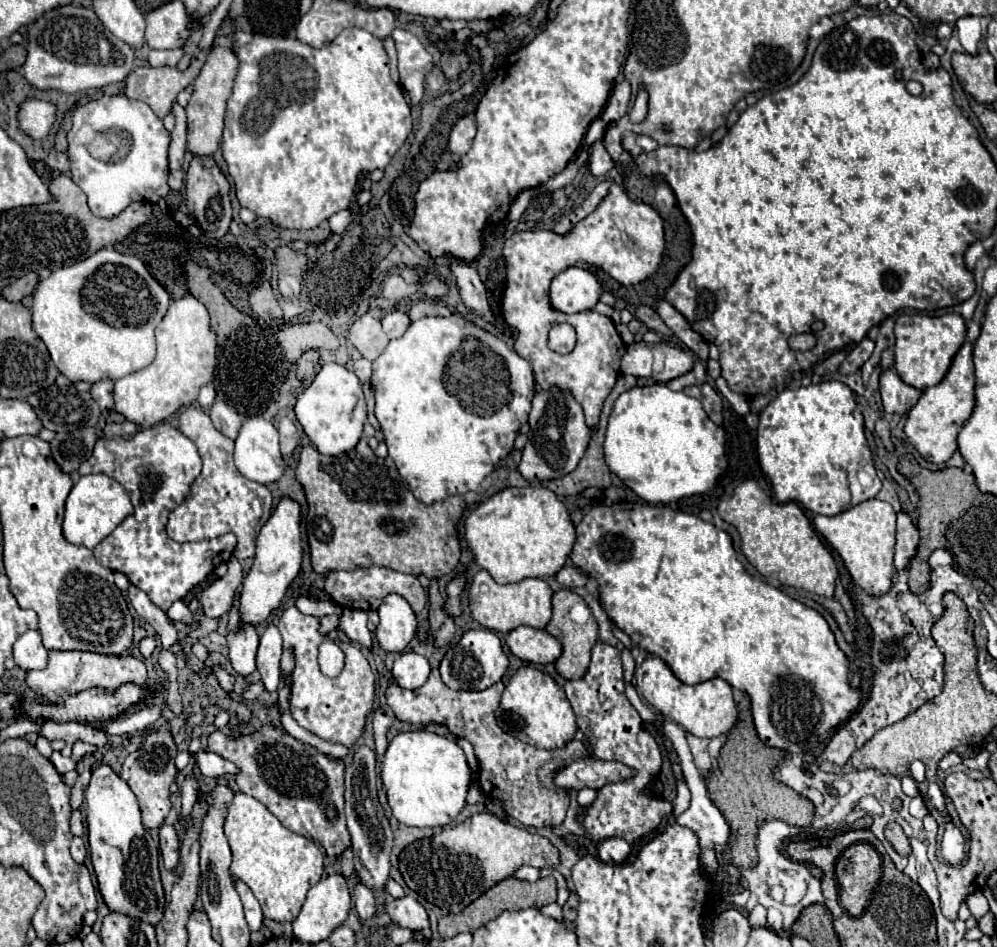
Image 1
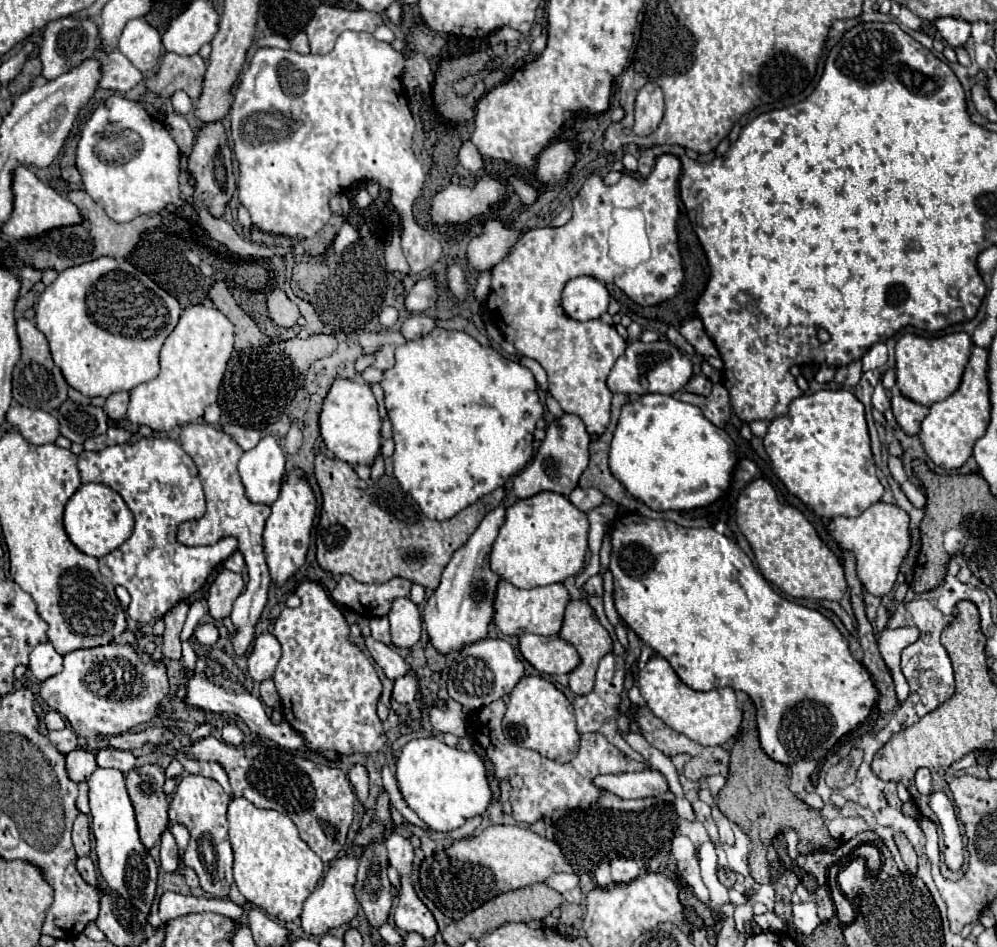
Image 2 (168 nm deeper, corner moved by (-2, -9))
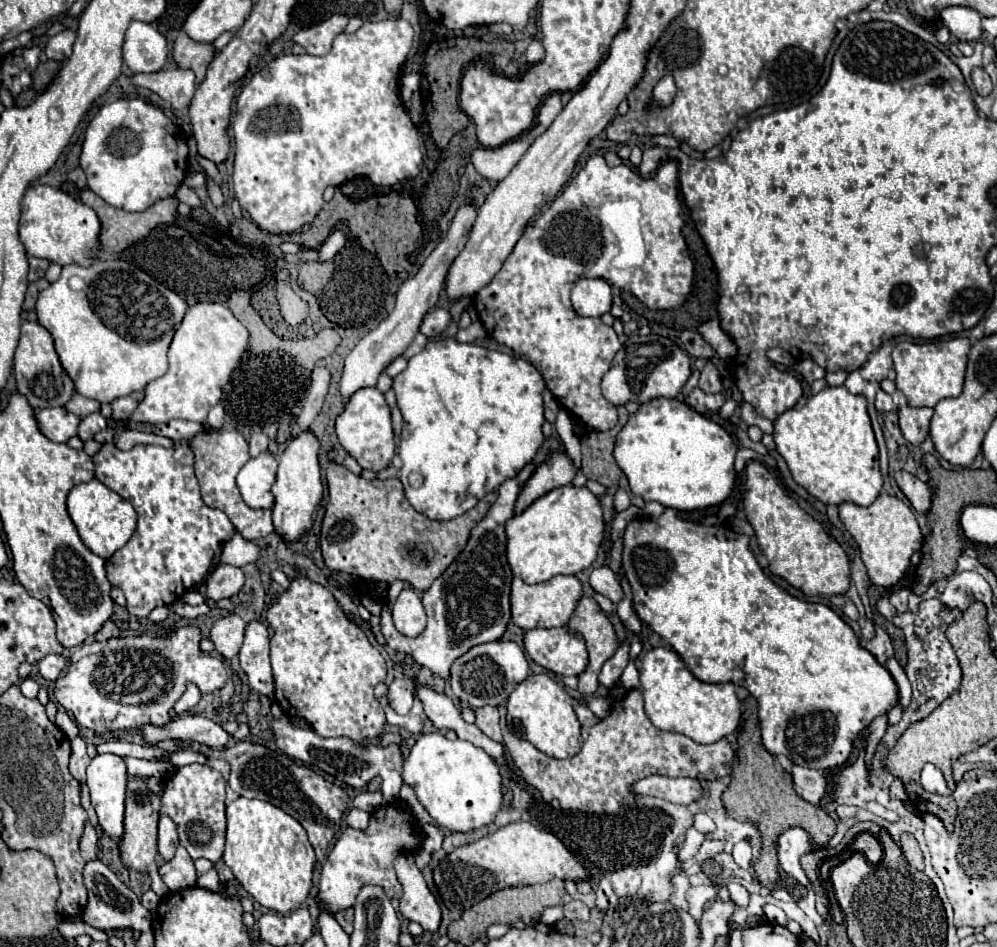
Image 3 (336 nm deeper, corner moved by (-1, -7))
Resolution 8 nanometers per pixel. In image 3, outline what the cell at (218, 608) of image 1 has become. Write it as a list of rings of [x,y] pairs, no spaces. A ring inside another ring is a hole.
[[[217,566],[205,580],[207,586],[207,598],[211,600],[223,600],[235,596],[243,588],[243,570],[237,566]]]

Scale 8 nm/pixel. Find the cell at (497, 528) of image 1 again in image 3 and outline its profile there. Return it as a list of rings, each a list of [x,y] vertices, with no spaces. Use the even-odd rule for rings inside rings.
[[[559,486],[507,522],[507,562],[527,584],[547,582],[557,574],[577,574],[595,562],[603,536],[605,520],[599,498],[585,486]]]

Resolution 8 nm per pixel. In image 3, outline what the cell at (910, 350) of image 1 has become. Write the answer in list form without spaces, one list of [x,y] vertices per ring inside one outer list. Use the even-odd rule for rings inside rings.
[[[951,338],[941,344],[913,344],[901,342],[893,348],[893,368],[897,372],[895,384],[907,398],[909,406],[933,408],[943,398],[959,396],[963,390],[963,376],[969,354],[969,338]]]

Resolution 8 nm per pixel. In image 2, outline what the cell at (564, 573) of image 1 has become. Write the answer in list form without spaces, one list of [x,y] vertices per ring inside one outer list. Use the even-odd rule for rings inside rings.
[[[592,576],[592,578],[588,578],[586,580],[586,584],[584,584],[584,592],[586,594],[594,594],[594,596],[602,596],[602,576]]]

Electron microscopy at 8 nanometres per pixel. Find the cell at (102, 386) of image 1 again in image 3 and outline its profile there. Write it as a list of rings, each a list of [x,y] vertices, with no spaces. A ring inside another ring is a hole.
[[[133,392],[129,396],[123,396],[123,398],[117,398],[115,402],[111,402],[111,408],[113,408],[113,420],[129,420],[133,410],[137,408],[137,404],[143,400],[145,392]]]

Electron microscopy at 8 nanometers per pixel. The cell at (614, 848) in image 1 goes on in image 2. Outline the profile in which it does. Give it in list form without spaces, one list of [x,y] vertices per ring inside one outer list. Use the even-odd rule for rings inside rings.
[[[614,858],[612,862],[612,880],[616,884],[626,884],[640,874],[640,866],[632,858]]]

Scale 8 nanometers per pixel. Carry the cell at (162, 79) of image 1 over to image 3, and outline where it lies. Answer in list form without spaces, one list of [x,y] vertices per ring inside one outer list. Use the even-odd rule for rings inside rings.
[[[183,30],[179,32],[179,38],[175,40],[173,58],[181,68],[193,68],[197,82],[203,82],[205,78],[205,66],[213,60],[215,48],[211,42],[195,42],[191,40]]]

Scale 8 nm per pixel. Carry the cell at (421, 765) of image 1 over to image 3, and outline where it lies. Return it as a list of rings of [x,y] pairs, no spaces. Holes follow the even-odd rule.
[[[439,732],[421,734],[411,748],[411,754],[407,756],[403,764],[403,780],[415,788],[417,798],[423,802],[427,812],[437,820],[437,824],[449,832],[473,832],[477,828],[483,828],[491,824],[501,810],[503,792],[501,792],[501,772],[497,762],[483,750],[473,746],[467,740],[447,740]]]

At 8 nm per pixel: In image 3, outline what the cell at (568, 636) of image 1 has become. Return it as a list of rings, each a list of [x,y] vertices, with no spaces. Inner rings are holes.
[[[583,598],[579,602],[567,626],[585,636],[589,650],[589,666],[579,676],[577,690],[583,696],[591,696],[599,688],[597,676],[601,672],[601,666],[615,654],[615,650],[619,648],[619,640],[615,636],[613,624],[609,622],[605,612],[599,608],[599,604],[593,598]]]

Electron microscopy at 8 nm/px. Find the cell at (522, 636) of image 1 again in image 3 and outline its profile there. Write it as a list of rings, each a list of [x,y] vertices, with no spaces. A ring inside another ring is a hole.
[[[567,626],[527,630],[523,642],[537,664],[559,676],[579,676],[589,664],[583,636],[569,632]]]

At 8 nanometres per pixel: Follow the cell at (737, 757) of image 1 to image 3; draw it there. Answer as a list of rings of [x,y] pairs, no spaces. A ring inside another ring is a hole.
[[[747,698],[743,702],[743,726],[737,736],[737,762],[733,766],[731,784],[723,792],[723,804],[727,808],[727,814],[737,820],[752,822],[761,830],[762,850],[757,864],[755,874],[761,886],[773,890],[779,880],[779,862],[777,862],[777,838],[784,830],[791,827],[801,827],[807,830],[813,840],[831,838],[835,834],[835,820],[821,808],[805,802],[797,792],[793,790],[791,774],[781,768],[777,758],[765,750],[761,744],[761,730],[757,722],[757,702],[755,698]],[[761,792],[761,798],[759,798]]]

